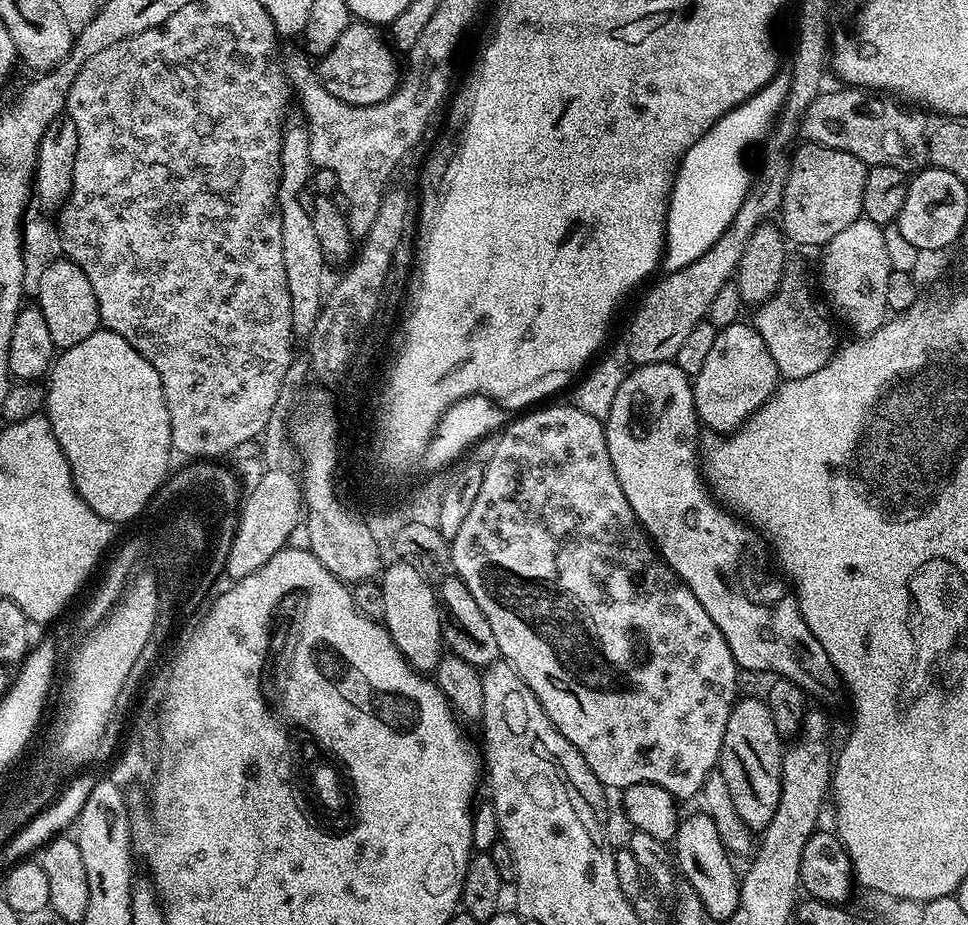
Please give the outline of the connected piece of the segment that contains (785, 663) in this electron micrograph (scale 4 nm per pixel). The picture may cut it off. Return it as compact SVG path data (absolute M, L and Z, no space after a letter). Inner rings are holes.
M674 362L642 364L631 370L633 372L629 371L618 387L607 419L603 421L604 433L618 486L622 486L630 510L634 510L641 528L660 553L660 559L680 577L694 598L702 602L706 614L714 618L714 626L722 630L722 638L726 638L734 654L737 669L773 672L773 677L794 682L809 697L834 699L836 691L842 688L840 675L826 650L822 650L822 642L814 638L814 630L805 622L800 603L775 571L767 572L754 557L748 556L748 543L752 540L749 525L717 501L702 475L702 456L698 451L702 428L696 415L690 377Z

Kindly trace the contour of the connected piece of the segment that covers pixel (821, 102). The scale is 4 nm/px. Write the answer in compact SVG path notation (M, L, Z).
M840 86L837 92L821 91L820 96L806 106L799 135L804 136L807 143L854 154L854 158L869 166L898 166L898 170L915 174L929 167L930 123L923 115L927 116L915 107L905 106L899 99L863 88Z

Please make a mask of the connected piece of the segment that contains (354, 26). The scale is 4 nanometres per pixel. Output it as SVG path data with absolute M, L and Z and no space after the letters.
M353 22L348 25L346 30L342 30L342 38L338 38L338 42L334 42L334 46L327 54L319 57L318 79L326 90L330 90L330 94L334 94L334 98L354 106L370 106L382 102L391 92L396 91L398 83L398 68L396 72L397 53L393 51L385 37L385 41L380 37L380 32L381 29L375 24Z

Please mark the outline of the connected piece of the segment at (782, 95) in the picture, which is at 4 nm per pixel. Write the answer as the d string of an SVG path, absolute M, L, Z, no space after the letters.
M781 63L770 83L726 113L687 151L677 169L665 224L664 270L676 272L712 248L728 228L751 187L750 172L743 164L746 150L767 139L790 88L792 67Z

